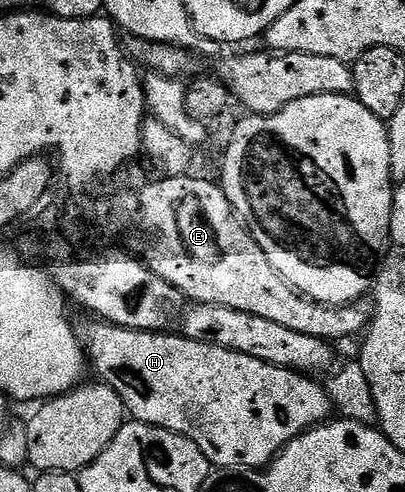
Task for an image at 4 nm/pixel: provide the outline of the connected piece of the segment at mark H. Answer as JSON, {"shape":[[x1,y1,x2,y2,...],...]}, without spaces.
{"shape":[[93,322,83,328,83,347,91,359,91,364,97,367,97,372,104,383,110,384,119,394,121,401,125,403,125,411,134,421,141,421,147,424,154,424,155,427,166,428,176,432,179,436,185,436,194,444,199,446,201,453,209,460,213,468,248,468,264,469,272,461,273,457,281,451,285,445,290,444,295,437,302,436,311,428,316,428,318,424,326,423,334,411,332,400,324,383,316,384,316,379,300,372,293,372,290,368,280,368,271,366,267,362,259,362,259,358,251,358,247,354,239,354,230,348,220,348,217,344,208,344,192,340,180,334,166,334,165,332,140,332,134,328,121,328,117,324,107,324,104,322]]}

